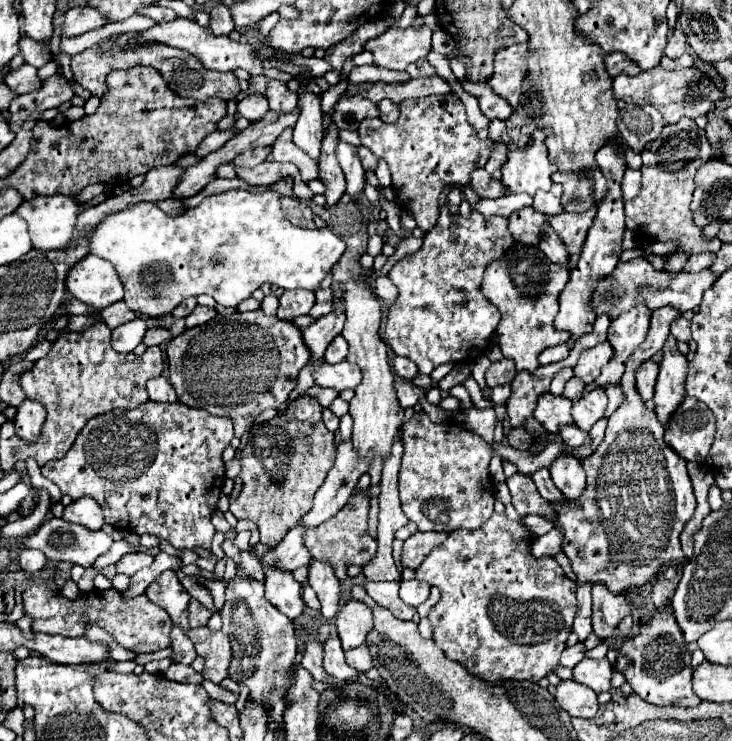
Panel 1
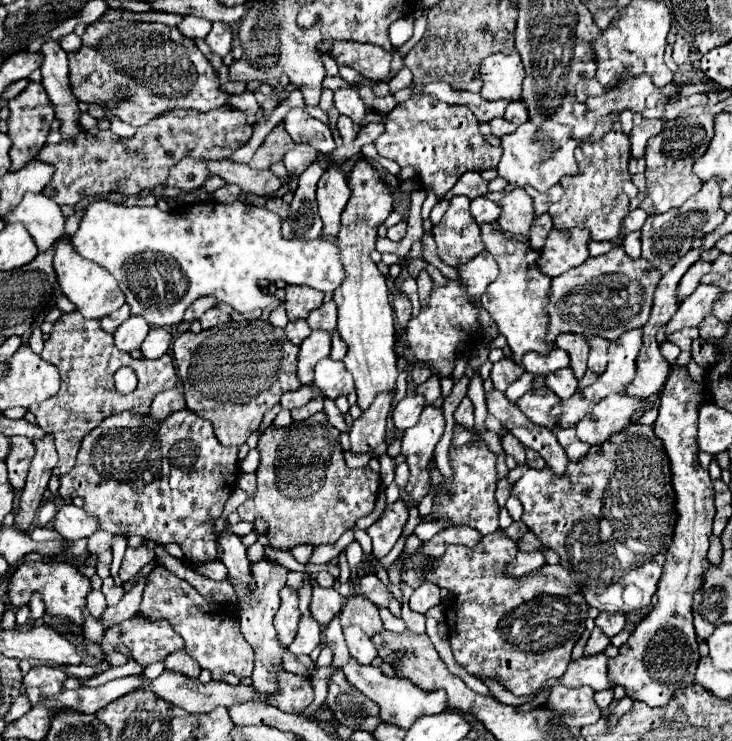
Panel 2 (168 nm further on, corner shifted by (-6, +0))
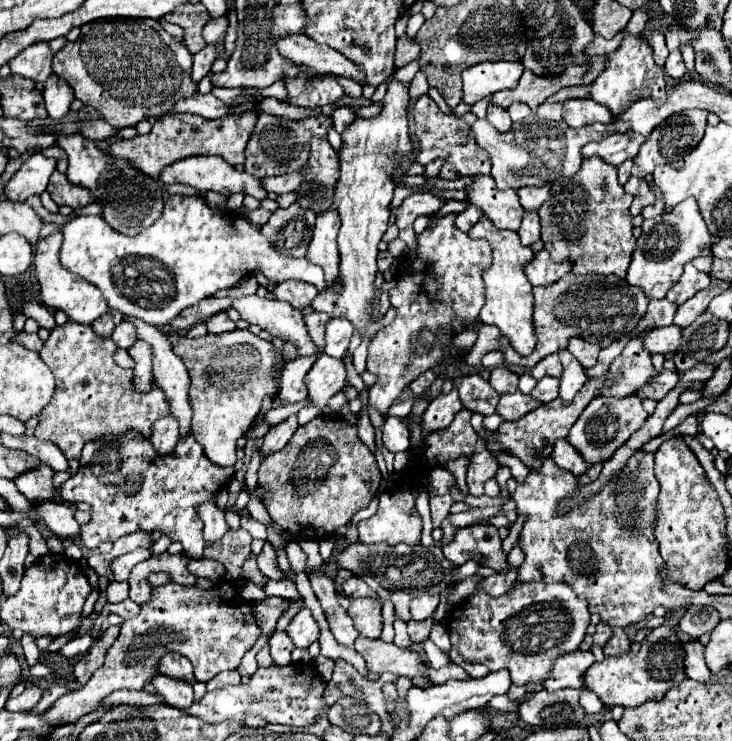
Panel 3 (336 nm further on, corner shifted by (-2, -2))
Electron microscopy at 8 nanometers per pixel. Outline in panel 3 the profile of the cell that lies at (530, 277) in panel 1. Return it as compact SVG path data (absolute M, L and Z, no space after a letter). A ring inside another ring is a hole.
M485 216L469 230L469 234L473 238L485 238L493 250L493 264L489 270L483 272L485 306L481 308L479 318L483 324L495 324L501 334L509 338L513 350L517 350L521 356L529 356L537 344L537 334L533 326L533 286L525 276L525 266L533 258L533 252L531 248L521 246L515 232L495 228L493 222Z

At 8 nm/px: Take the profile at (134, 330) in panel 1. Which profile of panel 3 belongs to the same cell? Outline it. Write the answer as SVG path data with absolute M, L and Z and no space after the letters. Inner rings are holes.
M121 322L115 330L113 330L113 336L111 340L115 342L117 348L123 348L123 350L129 350L135 342L137 342L137 330L135 330L135 324L133 322Z

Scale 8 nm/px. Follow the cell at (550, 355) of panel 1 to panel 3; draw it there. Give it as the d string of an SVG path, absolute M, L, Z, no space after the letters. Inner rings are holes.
M551 354L551 356L547 356L547 358L543 358L541 362L537 362L533 368L523 368L523 366L509 366L509 364L505 364L511 372L515 372L515 374L531 374L535 380L541 380L543 376L561 376L561 372L563 372L563 366L561 366L561 362L559 362L559 356L557 354Z

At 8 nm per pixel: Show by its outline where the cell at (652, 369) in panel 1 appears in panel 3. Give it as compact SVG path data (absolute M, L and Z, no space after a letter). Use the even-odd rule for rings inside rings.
M639 332L635 338L631 338L623 350L615 358L615 368L621 372L621 382L615 386L609 386L607 390L601 390L605 396L615 396L615 398L625 398L633 396L637 390L641 390L649 378L653 376L653 364L651 364L651 354L643 346L645 332Z

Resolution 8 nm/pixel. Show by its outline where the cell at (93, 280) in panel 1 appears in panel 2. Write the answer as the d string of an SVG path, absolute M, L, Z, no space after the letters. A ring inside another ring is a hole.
M57 240L53 244L55 248L55 256L53 256L53 268L57 274L57 282L59 288L63 292L63 296L67 296L75 308L85 316L85 318L95 318L101 320L107 314L113 314L115 310L119 310L125 304L125 296L117 286L117 280L99 264L81 258L73 246L69 244L69 240Z

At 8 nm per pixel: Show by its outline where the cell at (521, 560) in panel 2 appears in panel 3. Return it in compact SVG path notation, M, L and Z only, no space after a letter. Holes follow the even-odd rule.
M509 570L509 572L497 572L497 574L491 574L489 578L485 578L479 588L487 590L491 596L501 596L501 594L507 594L511 588L517 586L517 570Z

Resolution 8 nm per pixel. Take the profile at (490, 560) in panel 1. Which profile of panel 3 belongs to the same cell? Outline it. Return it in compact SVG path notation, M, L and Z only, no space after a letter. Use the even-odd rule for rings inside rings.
M527 582L499 598L479 590L469 598L467 606L463 614L449 620L451 644L465 662L485 664L491 672L507 668L517 686L543 684L555 660L579 648L589 626L587 604L565 582Z

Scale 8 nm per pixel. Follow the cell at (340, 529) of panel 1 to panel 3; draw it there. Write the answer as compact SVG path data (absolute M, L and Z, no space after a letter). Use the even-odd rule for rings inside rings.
M317 416L305 426L299 426L287 446L263 458L259 468L259 490L263 492L263 504L271 514L271 520L279 524L291 540L327 540L335 536L337 528L345 526L357 510L367 508L379 490L379 482L381 472L375 456L357 438L357 428L337 420L335 416Z

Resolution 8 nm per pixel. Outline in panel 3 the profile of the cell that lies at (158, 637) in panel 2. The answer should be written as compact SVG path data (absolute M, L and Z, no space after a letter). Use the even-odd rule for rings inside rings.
M167 652L159 660L159 672L167 674L171 678L187 678L189 682L195 682L193 666L191 666L189 658L185 658L185 656L177 654L177 652Z

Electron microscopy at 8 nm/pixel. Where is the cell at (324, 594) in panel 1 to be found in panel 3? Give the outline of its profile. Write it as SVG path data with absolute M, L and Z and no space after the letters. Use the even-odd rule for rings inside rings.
M301 608L297 612L297 616L287 626L287 634L297 648L307 648L319 638L319 624L315 622L309 608Z

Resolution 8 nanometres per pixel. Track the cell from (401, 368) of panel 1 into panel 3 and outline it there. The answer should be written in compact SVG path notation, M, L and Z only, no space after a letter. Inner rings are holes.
M427 370L427 372L423 372L421 376L417 376L409 386L411 386L411 390L413 390L415 396L421 396L421 394L431 386L433 380L435 380L435 374L433 374L431 370Z

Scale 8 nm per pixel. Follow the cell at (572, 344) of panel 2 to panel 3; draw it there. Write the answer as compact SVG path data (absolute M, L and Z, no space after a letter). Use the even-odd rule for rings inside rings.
M559 350L559 358L565 368L561 376L561 386L559 386L559 398L569 402L579 392L579 388L587 382L587 376L585 376L585 368L579 362L575 362L569 350Z

